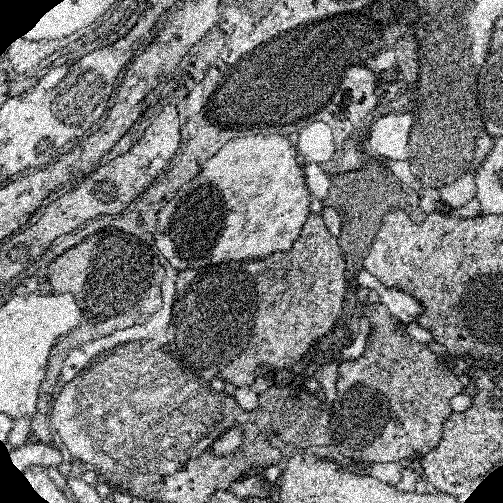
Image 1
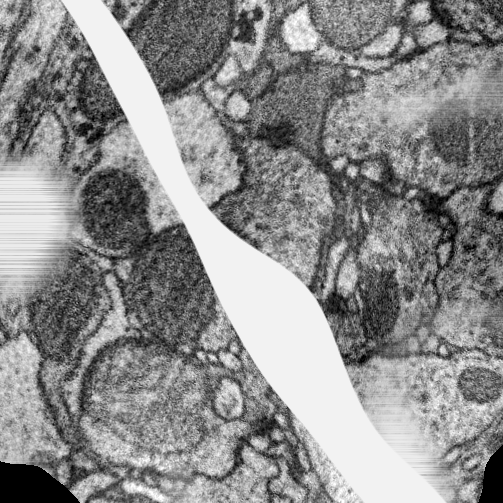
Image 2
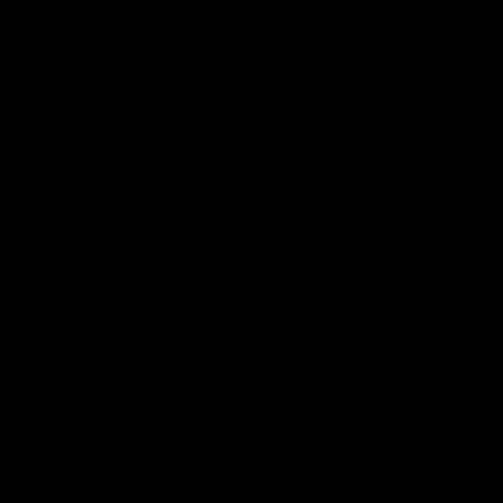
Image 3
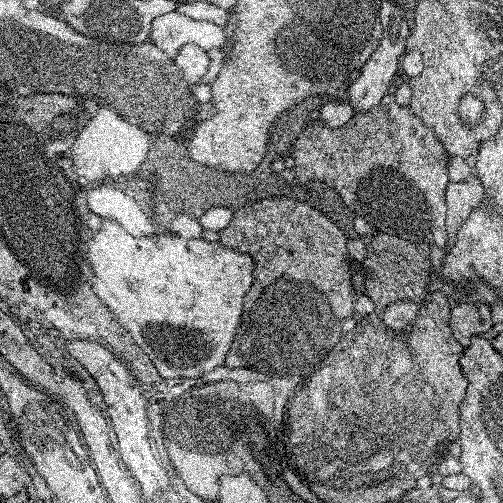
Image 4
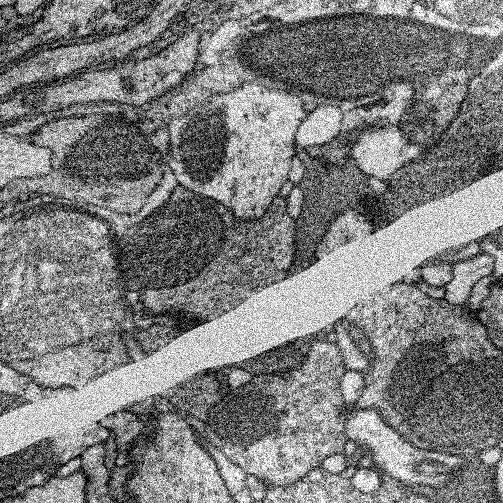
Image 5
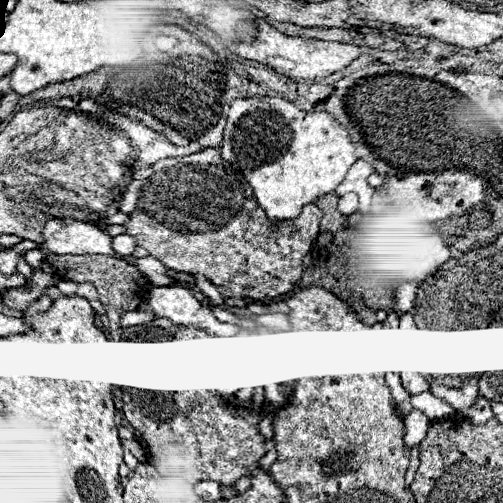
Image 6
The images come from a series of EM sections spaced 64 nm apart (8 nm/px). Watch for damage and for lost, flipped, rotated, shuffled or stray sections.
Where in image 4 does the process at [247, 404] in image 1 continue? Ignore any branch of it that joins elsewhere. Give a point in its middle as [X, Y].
[364, 304]

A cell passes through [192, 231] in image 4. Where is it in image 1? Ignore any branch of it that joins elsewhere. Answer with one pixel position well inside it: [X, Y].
[317, 179]

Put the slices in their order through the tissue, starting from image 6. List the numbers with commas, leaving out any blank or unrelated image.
6, 2, 1, 5, 4

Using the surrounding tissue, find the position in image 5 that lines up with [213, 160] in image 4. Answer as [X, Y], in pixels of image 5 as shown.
[337, 220]

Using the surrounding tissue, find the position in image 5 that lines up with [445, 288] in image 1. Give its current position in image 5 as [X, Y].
[390, 346]

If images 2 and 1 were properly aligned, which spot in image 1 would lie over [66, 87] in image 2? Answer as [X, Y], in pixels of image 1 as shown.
[193, 90]

